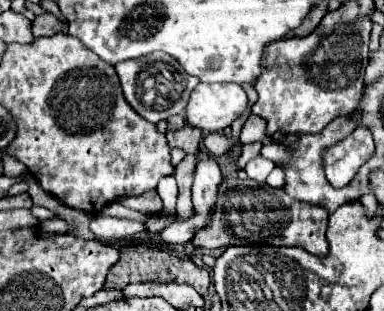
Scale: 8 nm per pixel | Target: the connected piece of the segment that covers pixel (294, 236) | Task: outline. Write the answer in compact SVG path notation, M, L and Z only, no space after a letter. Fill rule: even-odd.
M228 178L222 180L216 196L216 206L210 212L208 226L200 228L192 244L206 250L228 248L228 246L252 246L252 244L272 244L272 246L300 246L310 254L328 254L326 226L328 212L322 206L310 202L296 202L284 190L272 188L228 188Z

